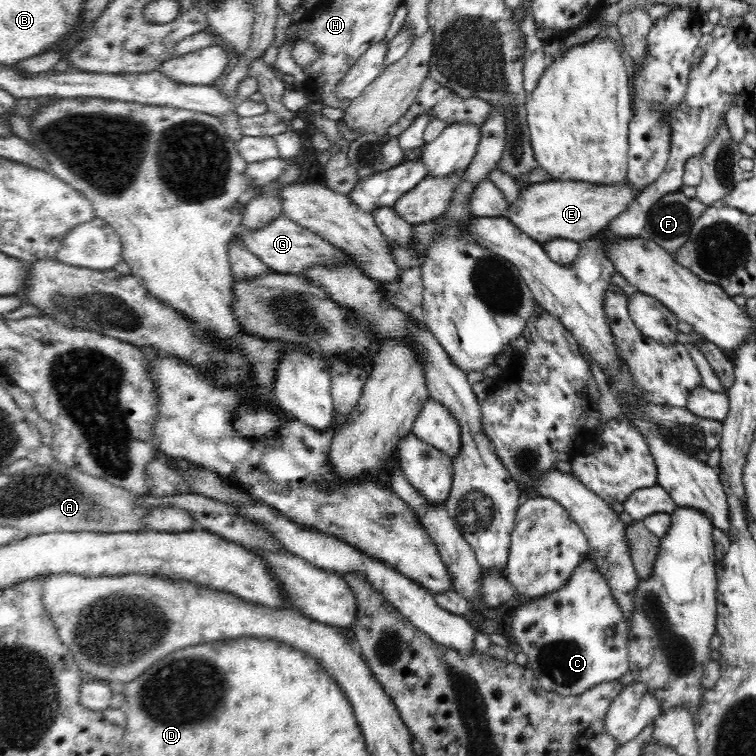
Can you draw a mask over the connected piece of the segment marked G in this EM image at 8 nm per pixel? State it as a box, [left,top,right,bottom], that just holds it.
[237,214,363,274]

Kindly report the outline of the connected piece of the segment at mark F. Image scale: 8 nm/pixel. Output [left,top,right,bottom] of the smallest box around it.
[640,190,712,254]

